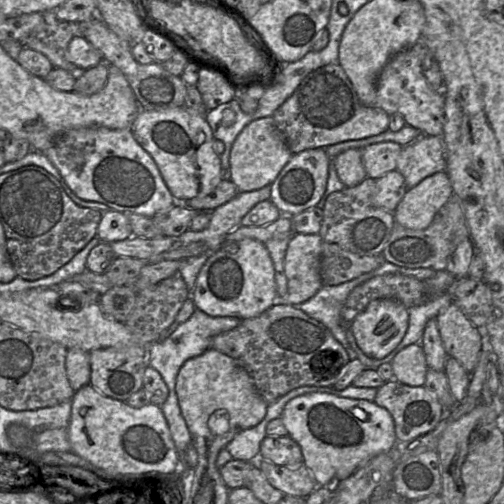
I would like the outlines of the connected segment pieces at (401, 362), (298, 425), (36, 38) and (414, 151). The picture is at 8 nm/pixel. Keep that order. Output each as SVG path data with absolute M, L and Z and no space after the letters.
M411 344L400 350L392 359L394 379L402 384L424 386L429 369L421 344Z
M309 393L291 399L280 418L288 436L300 446L303 464L319 486L348 478L375 456L391 450L398 442L391 414L374 401Z
M44 12L46 22L37 27L25 40L19 41L23 47L45 55L54 68L62 68L79 77L85 70L67 59L67 48L77 34L79 23L59 21L52 12Z
M420 135L413 142L402 147L396 166L404 176L408 189L434 173L446 171L442 137Z

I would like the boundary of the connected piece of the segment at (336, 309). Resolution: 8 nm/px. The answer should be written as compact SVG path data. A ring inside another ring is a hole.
M384 262L378 268L364 273L353 280L334 286L323 285L312 298L295 307L325 325L334 338L343 346L349 360L355 360L357 355L346 339L348 326L342 322L341 310L347 297L355 287L375 276L393 273L400 273L425 281L433 277L436 271L431 268L405 268Z

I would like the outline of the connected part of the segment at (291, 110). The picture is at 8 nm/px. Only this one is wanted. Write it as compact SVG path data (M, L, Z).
M337 62L310 72L272 118L290 151L298 154L308 149L381 134L389 130L390 115L381 108L363 104Z

